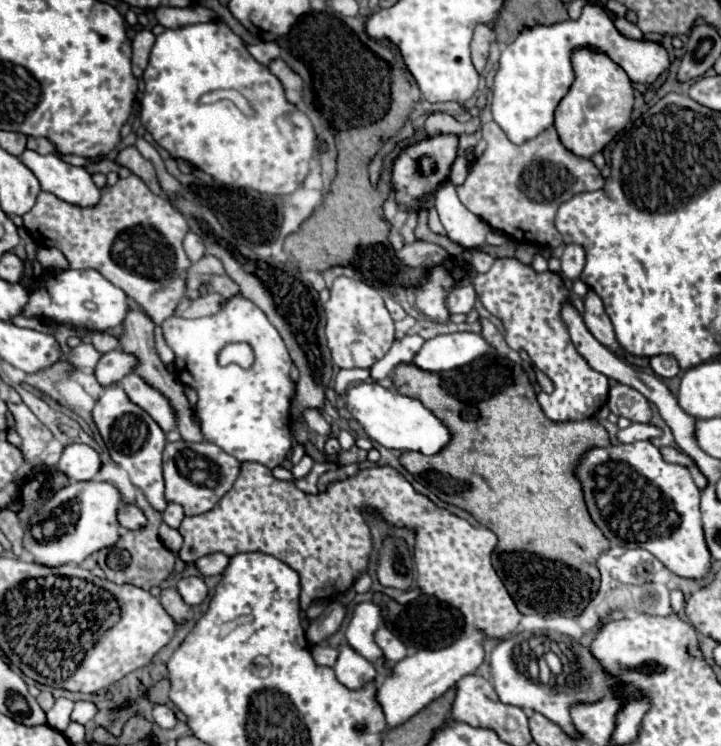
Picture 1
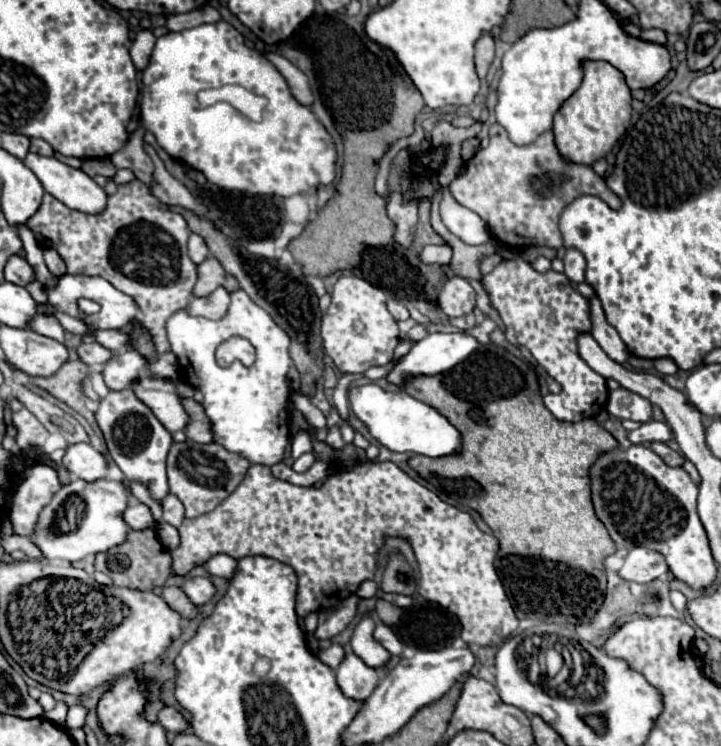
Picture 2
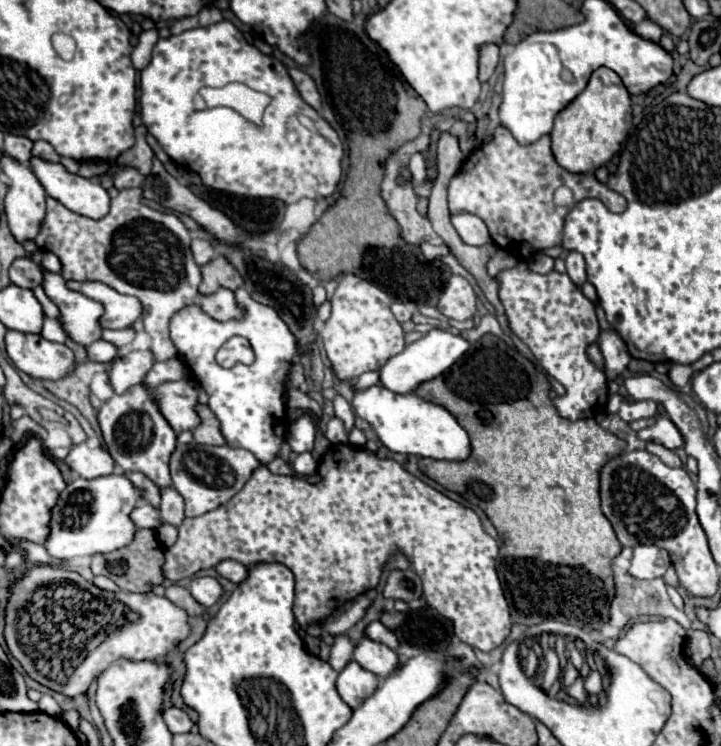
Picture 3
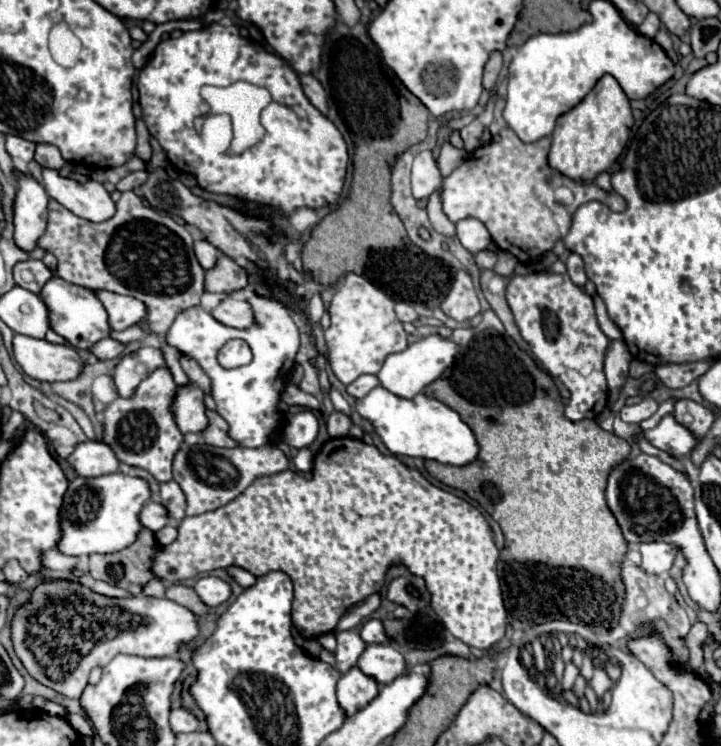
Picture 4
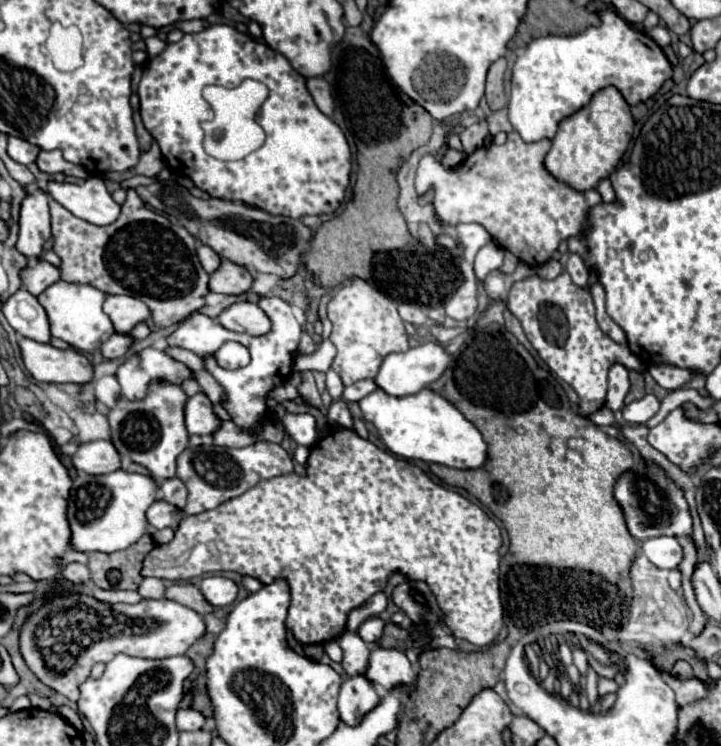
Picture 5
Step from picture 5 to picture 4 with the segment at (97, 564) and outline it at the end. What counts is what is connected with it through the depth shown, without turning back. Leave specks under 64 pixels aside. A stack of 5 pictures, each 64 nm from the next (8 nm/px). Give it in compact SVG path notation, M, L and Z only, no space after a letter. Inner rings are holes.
M140 530L136 542L114 554L92 554L90 574L96 580L116 584L130 594L140 594L152 574L152 558L158 550L158 542L152 530Z

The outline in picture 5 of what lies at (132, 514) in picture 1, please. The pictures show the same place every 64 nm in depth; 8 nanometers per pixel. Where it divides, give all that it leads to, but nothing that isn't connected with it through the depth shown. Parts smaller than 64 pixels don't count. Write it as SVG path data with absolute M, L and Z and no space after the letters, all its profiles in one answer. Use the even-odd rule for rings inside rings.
M160 500L160 502L154 502L148 510L146 510L146 518L148 518L148 524L154 528L154 530L162 530L166 526L174 526L174 520L180 520L182 514L168 502Z

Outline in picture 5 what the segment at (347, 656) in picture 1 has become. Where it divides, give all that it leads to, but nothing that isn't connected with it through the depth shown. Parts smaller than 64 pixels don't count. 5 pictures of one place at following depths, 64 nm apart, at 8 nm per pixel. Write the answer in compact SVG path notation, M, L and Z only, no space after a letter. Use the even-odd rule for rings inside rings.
M350 676L342 682L338 692L338 712L344 724L354 726L368 710L372 710L380 702L378 692L366 676Z

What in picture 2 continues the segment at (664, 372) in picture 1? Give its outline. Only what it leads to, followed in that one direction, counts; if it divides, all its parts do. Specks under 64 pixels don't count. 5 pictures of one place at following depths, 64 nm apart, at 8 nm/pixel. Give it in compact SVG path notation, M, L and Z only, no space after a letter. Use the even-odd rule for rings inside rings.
M658 358L656 360L656 370L660 374L676 374L678 366L676 366L676 362L672 358Z

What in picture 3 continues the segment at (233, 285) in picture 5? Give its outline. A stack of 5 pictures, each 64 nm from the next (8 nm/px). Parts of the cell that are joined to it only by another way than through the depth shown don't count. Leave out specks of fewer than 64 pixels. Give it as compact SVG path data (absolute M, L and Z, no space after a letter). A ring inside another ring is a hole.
M216 256L206 266L202 266L200 294L212 294L220 286L228 290L236 290L242 286L240 274L230 266L230 262L224 256Z

